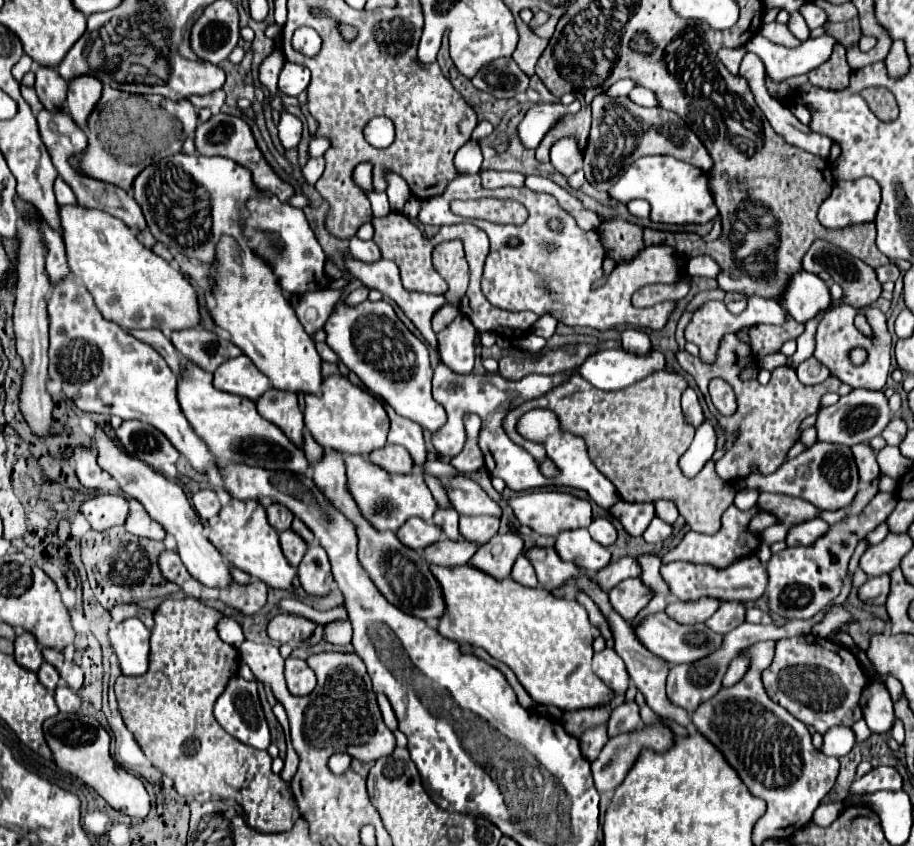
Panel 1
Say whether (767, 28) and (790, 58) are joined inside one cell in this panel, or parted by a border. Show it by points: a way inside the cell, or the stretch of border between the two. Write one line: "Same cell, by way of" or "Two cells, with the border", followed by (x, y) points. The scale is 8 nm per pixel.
Two cells, with the border (759, 34), (763, 35), (767, 40), (770, 40), (771, 42), (779, 43), (789, 48), (798, 47), (798, 45), (801, 44), (801, 42)

